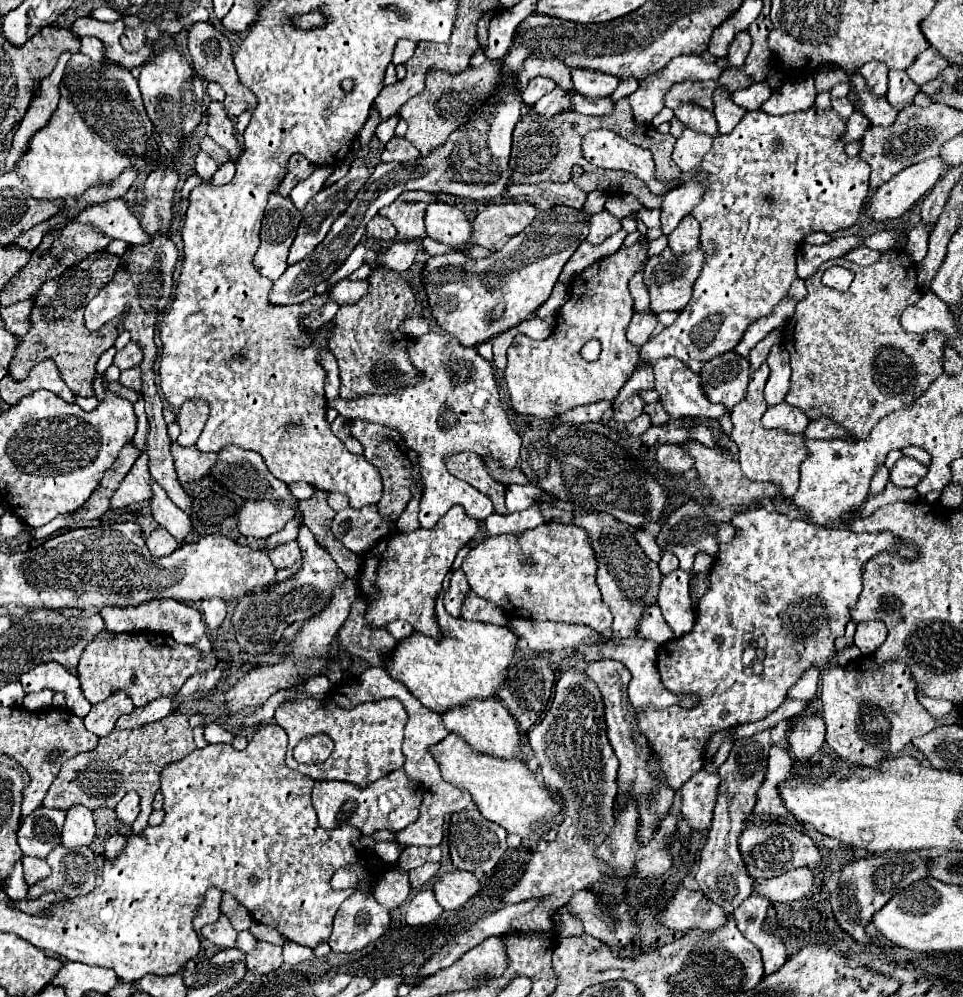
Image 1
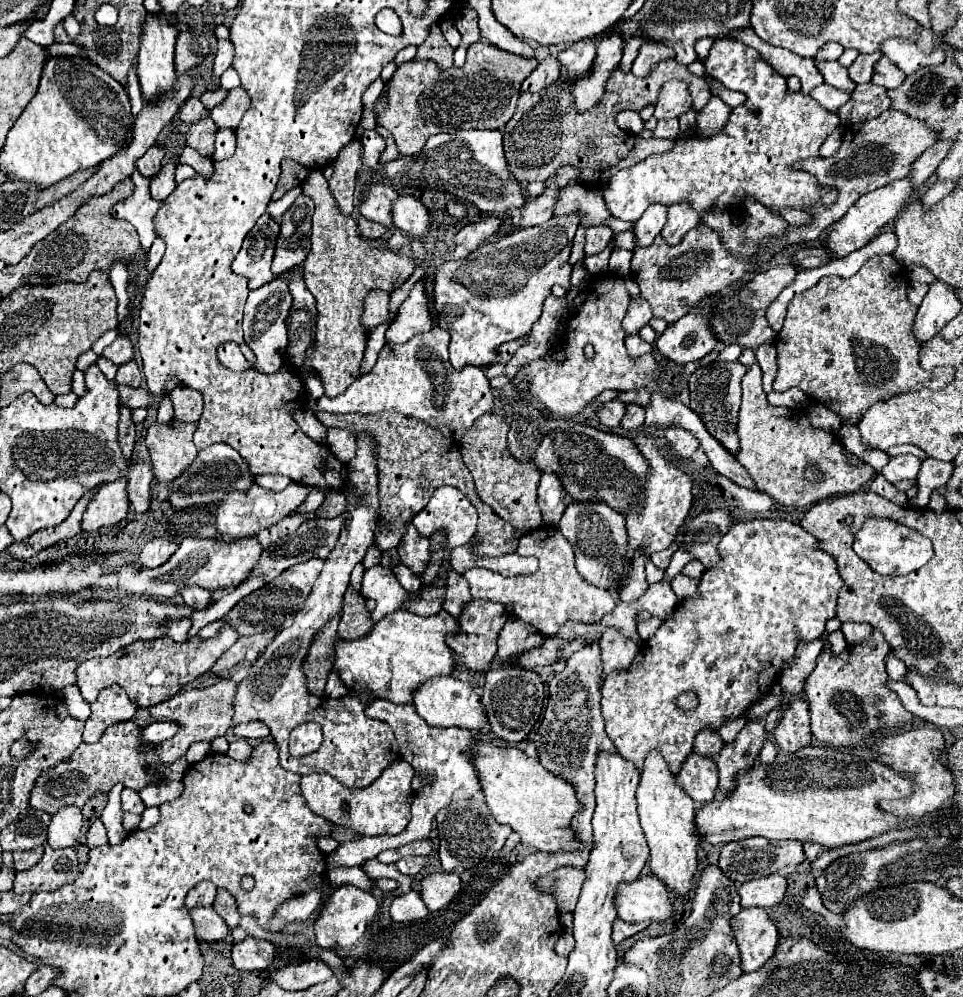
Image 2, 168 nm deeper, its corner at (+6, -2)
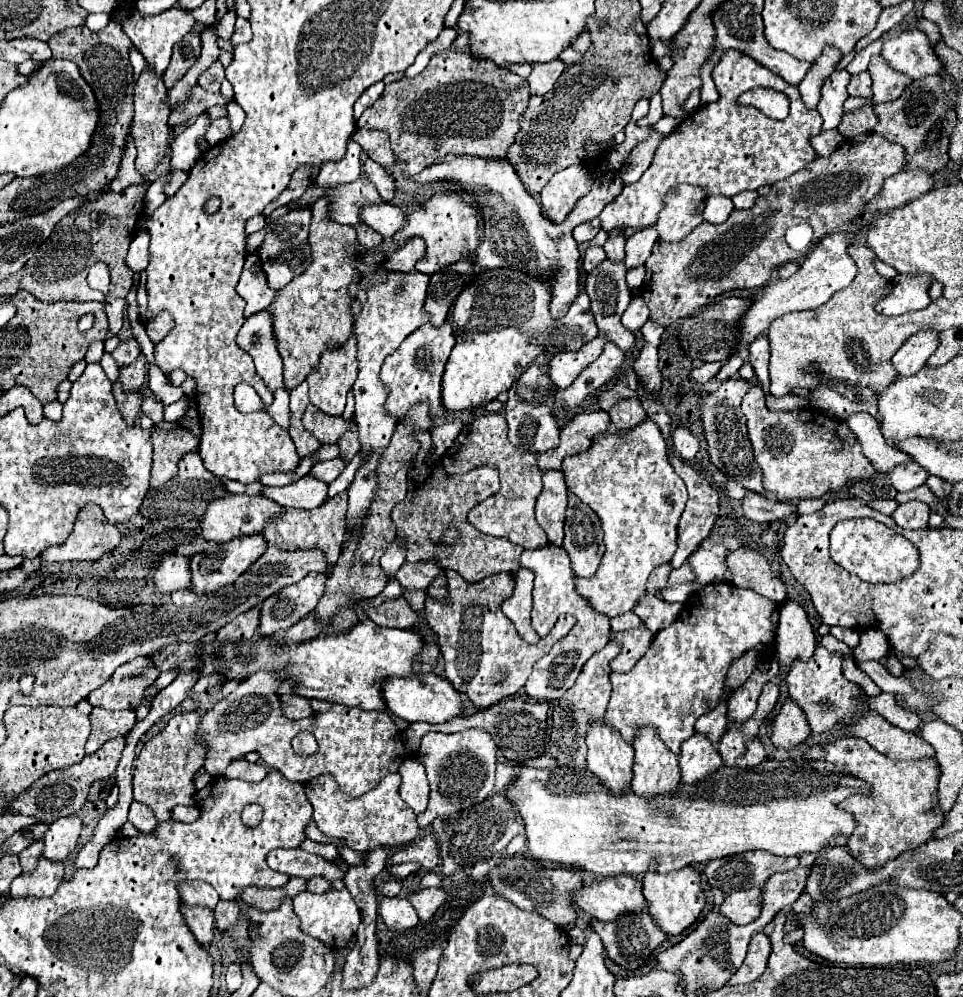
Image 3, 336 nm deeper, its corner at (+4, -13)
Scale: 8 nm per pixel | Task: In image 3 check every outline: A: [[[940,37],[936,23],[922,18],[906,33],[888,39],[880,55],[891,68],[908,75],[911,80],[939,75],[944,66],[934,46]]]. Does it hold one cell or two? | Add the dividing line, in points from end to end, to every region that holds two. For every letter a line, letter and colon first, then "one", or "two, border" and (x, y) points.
A: two, border (915, 27), (926, 34), (928, 41), (933, 46)

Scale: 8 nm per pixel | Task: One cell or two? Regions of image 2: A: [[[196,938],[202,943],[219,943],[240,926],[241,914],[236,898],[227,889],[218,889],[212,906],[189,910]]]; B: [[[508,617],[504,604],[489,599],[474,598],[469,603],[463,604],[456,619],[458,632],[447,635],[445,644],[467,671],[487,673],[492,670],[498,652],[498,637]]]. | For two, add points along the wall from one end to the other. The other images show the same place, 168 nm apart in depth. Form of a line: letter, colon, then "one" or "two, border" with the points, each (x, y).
A: two, border (212, 905), (214, 911), (230, 930)
B: one

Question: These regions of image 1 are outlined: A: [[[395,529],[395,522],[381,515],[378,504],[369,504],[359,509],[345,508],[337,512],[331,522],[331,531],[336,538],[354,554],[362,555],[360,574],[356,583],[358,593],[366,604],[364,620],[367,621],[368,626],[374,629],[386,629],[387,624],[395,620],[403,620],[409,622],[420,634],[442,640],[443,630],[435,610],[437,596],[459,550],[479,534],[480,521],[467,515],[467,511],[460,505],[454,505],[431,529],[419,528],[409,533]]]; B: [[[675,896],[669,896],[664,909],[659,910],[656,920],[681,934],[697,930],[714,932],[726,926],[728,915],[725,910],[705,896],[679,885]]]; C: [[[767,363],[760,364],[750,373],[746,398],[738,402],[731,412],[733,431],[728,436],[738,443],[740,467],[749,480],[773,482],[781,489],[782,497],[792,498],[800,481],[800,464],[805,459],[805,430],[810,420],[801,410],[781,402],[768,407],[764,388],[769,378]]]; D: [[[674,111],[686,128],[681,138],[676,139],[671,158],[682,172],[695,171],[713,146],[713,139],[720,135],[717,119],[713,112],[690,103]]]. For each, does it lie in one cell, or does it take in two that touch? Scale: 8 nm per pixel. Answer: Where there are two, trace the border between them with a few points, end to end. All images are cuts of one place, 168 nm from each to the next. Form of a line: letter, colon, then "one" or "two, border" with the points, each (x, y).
A: two, border (395, 530), (379, 539), (362, 555)
B: one
C: two, border (768, 407), (760, 417), (760, 423), (763, 426), (778, 428), (791, 434), (803, 434)
D: two, border (686, 127), (705, 133), (713, 138)

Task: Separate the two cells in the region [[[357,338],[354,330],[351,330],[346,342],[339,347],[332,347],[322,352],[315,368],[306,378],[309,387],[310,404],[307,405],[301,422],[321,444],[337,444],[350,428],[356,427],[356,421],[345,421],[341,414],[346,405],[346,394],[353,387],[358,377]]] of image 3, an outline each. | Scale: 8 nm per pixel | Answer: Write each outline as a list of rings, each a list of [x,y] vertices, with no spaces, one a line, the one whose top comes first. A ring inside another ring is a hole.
[[[351,330],[346,342],[339,347],[332,347],[322,352],[315,368],[306,378],[309,387],[310,404],[328,415],[338,415],[344,412],[346,394],[353,387],[358,377],[357,338],[354,330]]]
[[[313,404],[307,405],[301,422],[321,444],[337,444],[337,440],[343,434],[350,431],[350,428],[356,427],[355,420],[345,421],[341,416],[328,415]]]

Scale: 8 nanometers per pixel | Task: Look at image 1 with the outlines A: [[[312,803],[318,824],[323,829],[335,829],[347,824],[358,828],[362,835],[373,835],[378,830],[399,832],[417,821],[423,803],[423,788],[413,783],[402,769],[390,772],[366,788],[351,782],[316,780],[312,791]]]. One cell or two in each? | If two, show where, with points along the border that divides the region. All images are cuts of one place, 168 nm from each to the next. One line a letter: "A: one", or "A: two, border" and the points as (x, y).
A: one

